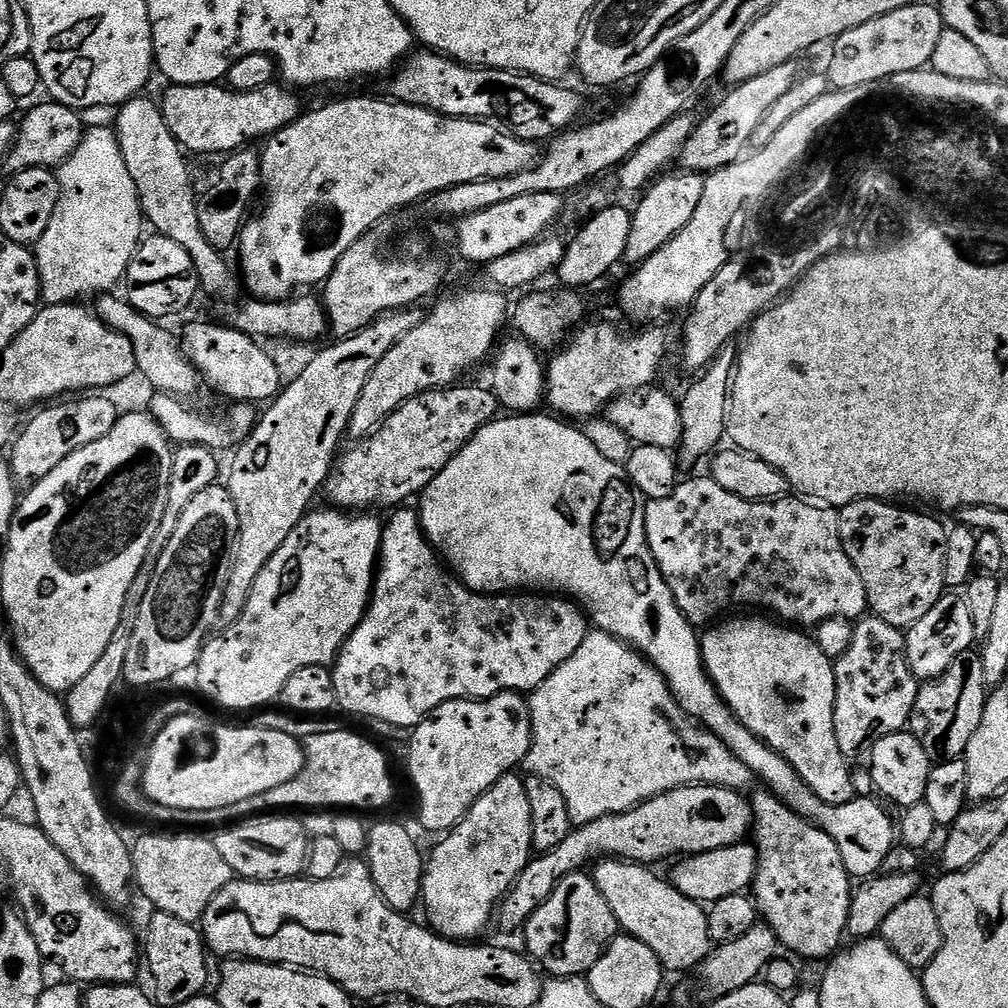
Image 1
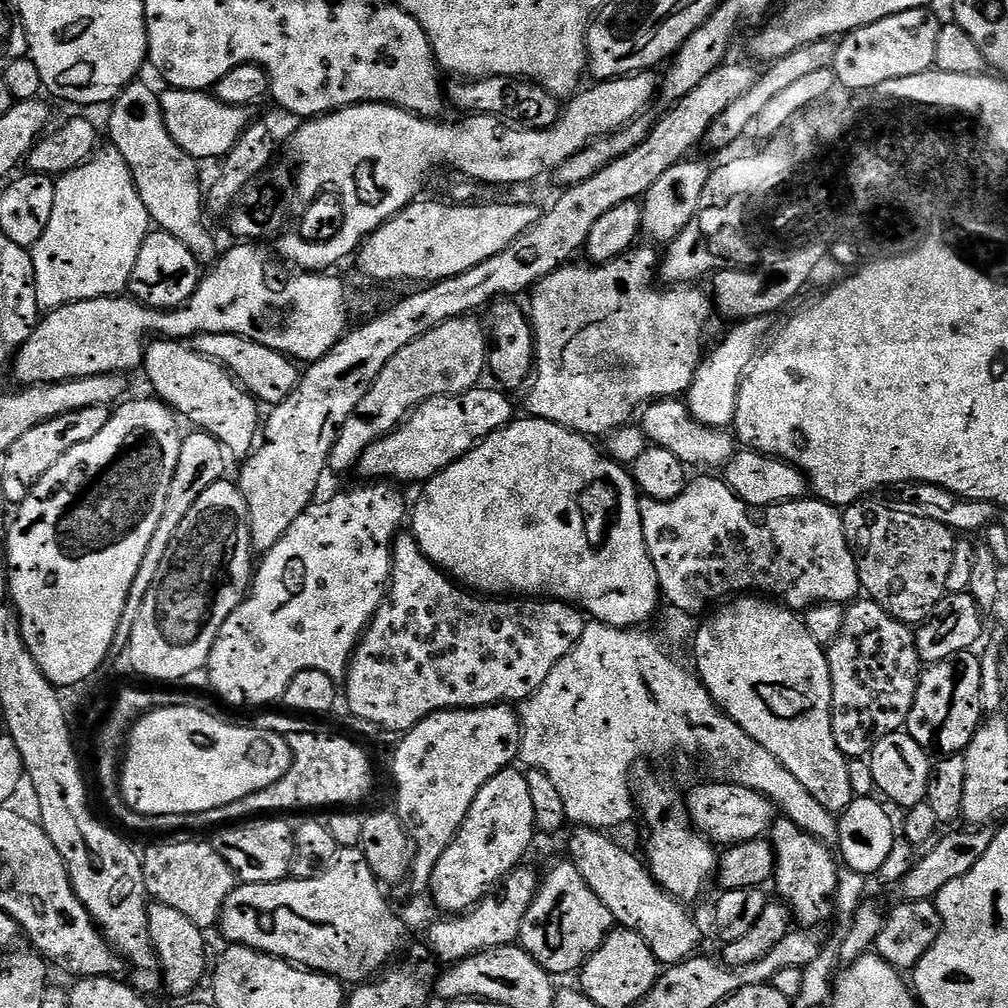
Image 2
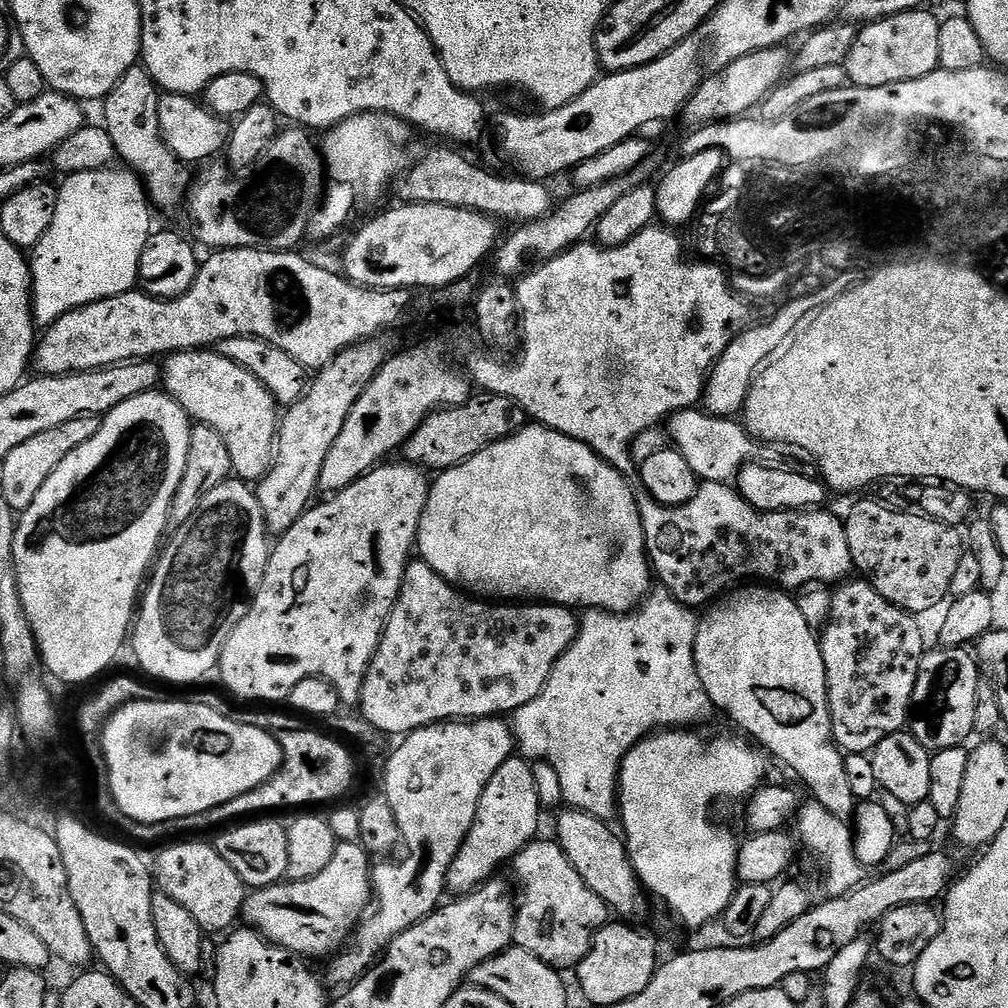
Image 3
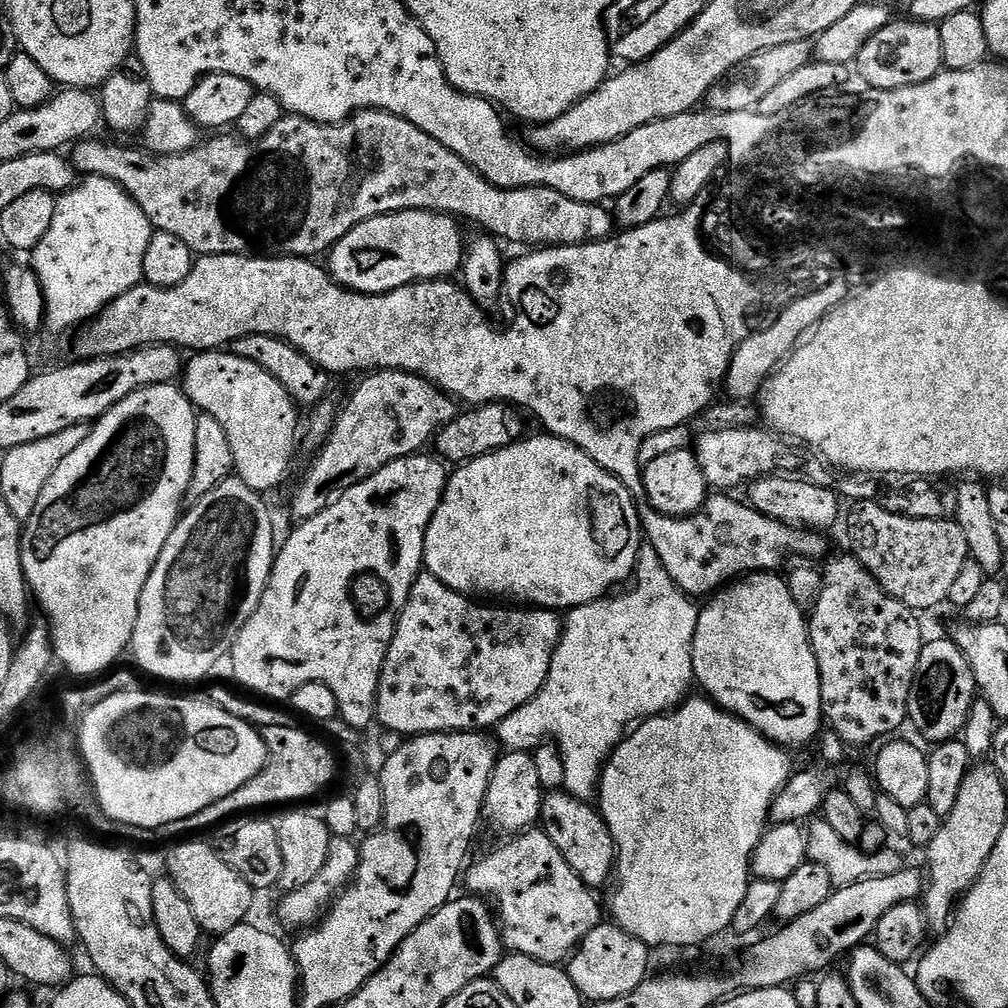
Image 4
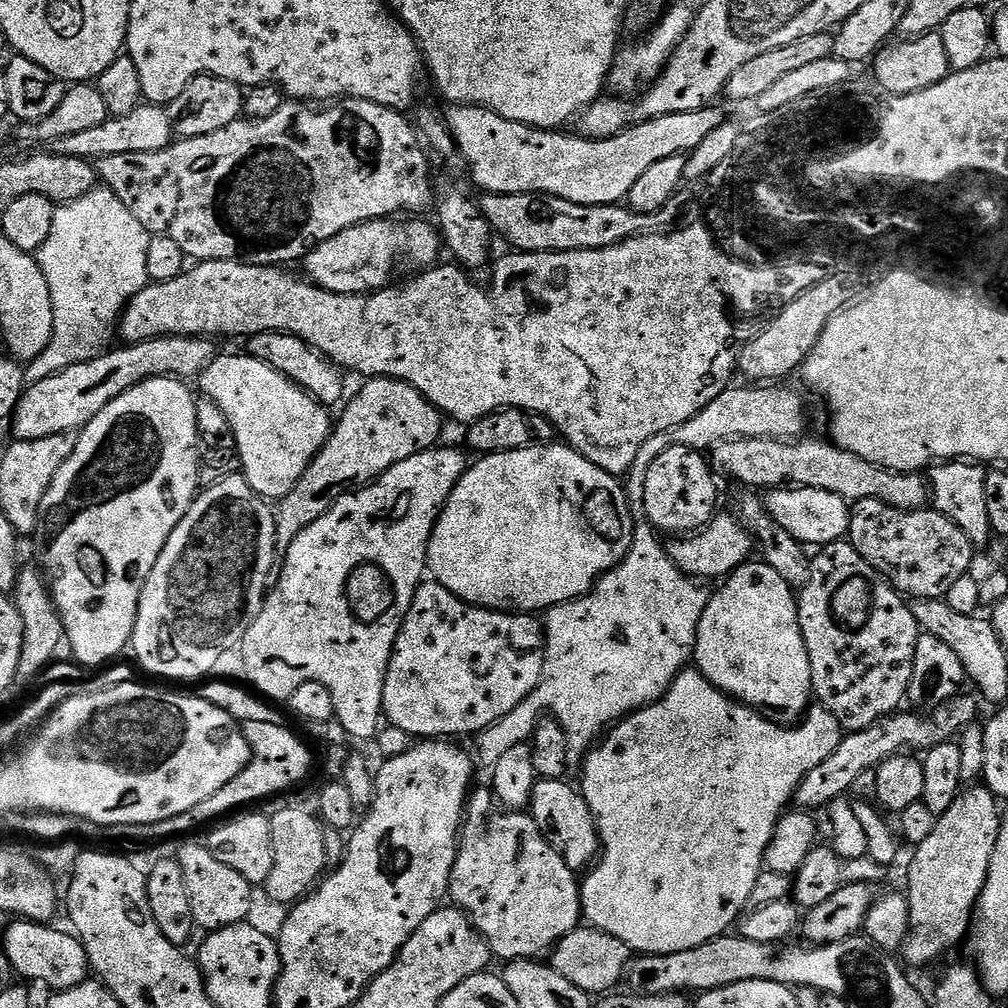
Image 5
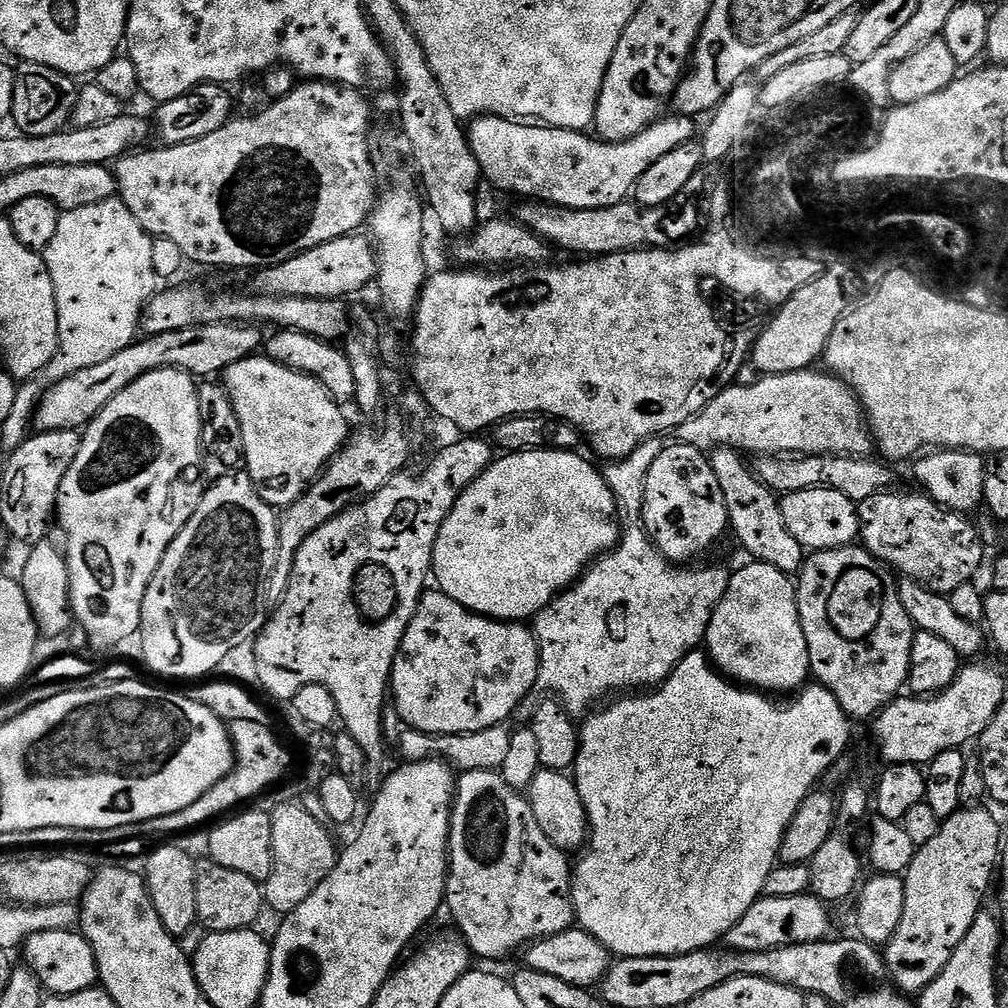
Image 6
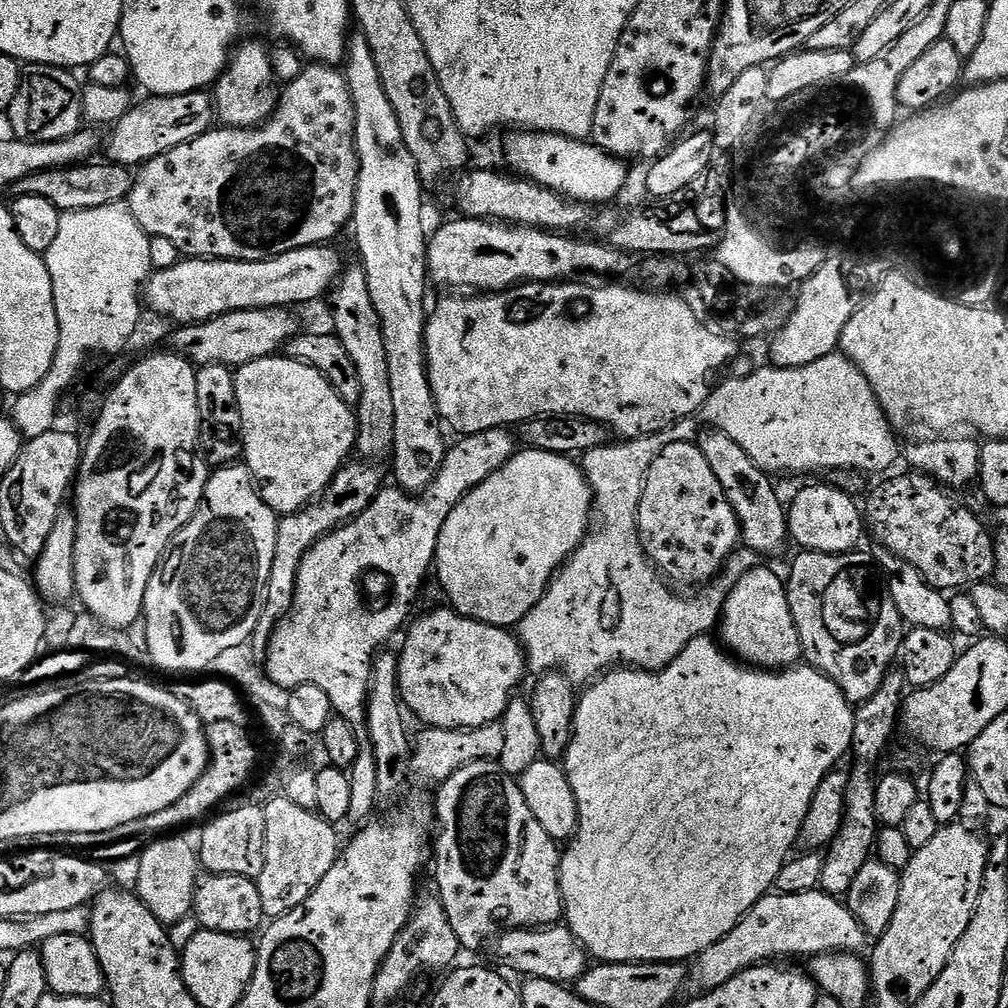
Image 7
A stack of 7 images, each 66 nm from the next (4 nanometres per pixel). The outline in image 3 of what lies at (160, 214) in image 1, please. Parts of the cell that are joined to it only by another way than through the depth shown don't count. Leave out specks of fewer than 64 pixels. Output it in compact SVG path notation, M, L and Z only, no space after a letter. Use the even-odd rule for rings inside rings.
M137 66L130 69L114 86L112 93L102 101L102 127L110 134L117 157L140 177L149 201L153 205L161 204L164 208L172 208L179 200L181 203L185 199L190 188L190 172L184 161L173 154L170 146L166 146L160 133L158 102L161 95L161 89L156 87L147 68Z

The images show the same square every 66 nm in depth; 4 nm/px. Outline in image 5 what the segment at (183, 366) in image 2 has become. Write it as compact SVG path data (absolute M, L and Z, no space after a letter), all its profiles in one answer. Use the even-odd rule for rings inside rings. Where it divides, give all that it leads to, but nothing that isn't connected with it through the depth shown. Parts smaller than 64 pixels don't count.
M247 354L241 356L217 355L215 360L206 366L206 370L198 377L198 385L205 397L212 400L222 414L230 422L230 430L234 430L234 438L238 438L238 454L242 475L249 486L269 502L278 502L306 474L312 459L324 448L334 427L334 420L329 409L318 404L308 392L304 392L290 378L278 374L274 366L266 366L266 362L258 362L258 358Z

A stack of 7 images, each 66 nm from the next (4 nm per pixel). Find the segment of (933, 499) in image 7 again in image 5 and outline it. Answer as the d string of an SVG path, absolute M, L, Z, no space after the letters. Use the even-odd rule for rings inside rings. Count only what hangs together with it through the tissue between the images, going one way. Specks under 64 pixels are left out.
M857 500L850 508L852 520L848 524L847 539L858 550L858 554L878 574L882 574L892 583L892 587L905 597L917 600L943 600L947 597L950 586L958 582L958 578L969 575L972 564L974 545L950 518L946 518L935 510L921 510L918 512L899 512L880 500Z

